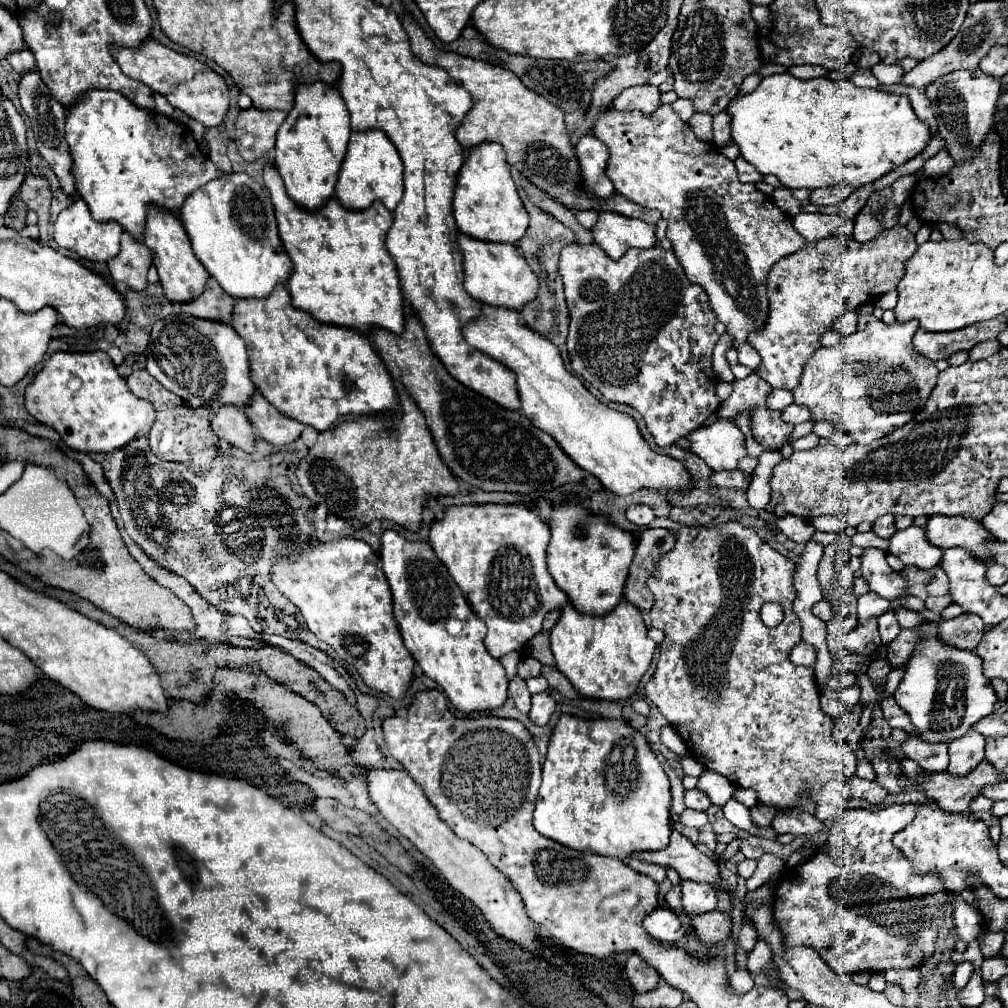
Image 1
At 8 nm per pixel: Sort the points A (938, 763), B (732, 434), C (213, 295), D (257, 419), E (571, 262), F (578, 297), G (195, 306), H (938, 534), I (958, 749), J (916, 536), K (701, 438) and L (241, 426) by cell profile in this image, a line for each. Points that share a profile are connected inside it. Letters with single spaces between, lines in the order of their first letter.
A
B K
C G
D
E F
H
I
J
L

